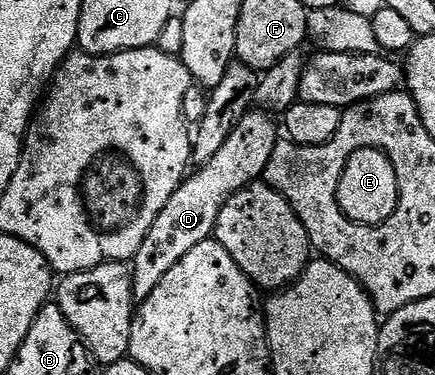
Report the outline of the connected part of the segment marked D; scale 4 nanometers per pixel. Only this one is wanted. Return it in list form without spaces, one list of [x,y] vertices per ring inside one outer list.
[[[265,110],[246,112],[219,152],[207,164],[194,170],[198,172],[191,171],[176,194],[168,198],[168,206],[164,206],[156,222],[152,222],[152,230],[148,230],[144,242],[140,242],[140,250],[136,250],[132,261],[130,285],[135,301],[146,300],[148,294],[160,286],[164,274],[168,274],[168,270],[188,254],[188,250],[213,237],[220,210],[228,198],[265,177],[268,158],[272,158],[272,150],[276,150],[280,139],[280,128],[274,125],[274,120],[275,117]]]

